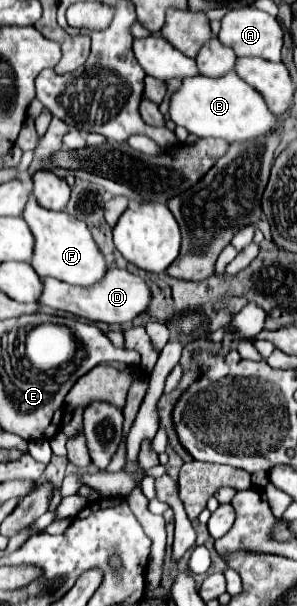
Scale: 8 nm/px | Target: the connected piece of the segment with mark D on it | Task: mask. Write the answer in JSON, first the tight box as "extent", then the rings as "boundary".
{"extent":[39,269,151,323],"boundary":[[[107,269],[107,273],[93,285],[81,287],[81,285],[69,285],[59,279],[45,277],[43,291],[39,297],[41,305],[47,305],[51,309],[67,311],[77,317],[83,317],[87,321],[101,321],[101,323],[127,323],[133,321],[143,309],[147,309],[151,301],[151,291],[147,289],[145,281],[125,269]]]}

